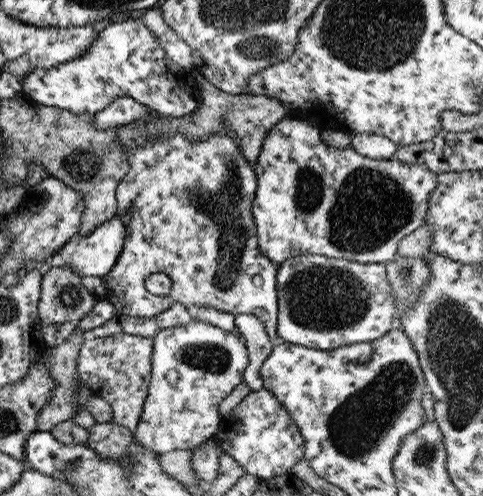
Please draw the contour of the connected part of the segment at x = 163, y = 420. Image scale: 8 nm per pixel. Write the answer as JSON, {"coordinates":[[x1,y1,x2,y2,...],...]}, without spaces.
{"coordinates":[[194,317,186,326,162,328,152,338,152,342,151,382,133,437,142,447,152,449,160,455,170,450,194,449,216,434,223,419,219,410,220,403,230,395,234,387,243,382,243,373,249,362,248,350,244,342,232,332,222,330,198,317]]}

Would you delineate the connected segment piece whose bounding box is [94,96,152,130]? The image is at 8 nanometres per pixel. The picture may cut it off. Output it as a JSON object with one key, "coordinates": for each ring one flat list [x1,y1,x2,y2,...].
{"coordinates":[[116,97,108,107,96,113,94,124,96,124,98,130,112,128,112,126,119,127,132,121,137,122,138,119,144,118,144,115,150,113,150,111,152,111,152,108,136,102,134,98]]}

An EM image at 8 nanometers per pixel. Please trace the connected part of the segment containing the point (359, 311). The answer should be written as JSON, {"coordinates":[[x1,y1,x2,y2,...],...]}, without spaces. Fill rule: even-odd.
{"coordinates":[[318,254,292,256,279,265,276,288,278,335,283,342,329,351,378,339,393,328,395,301,382,263,363,264]]}

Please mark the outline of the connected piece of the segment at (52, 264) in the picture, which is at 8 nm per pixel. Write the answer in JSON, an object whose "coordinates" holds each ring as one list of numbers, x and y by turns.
{"coordinates":[[116,216,112,220,107,220,104,224,96,226,94,232,87,238,82,238,77,233,58,253,55,253,50,259,45,259,43,269,71,266,75,270,75,274,79,274,81,278,86,276,103,278,118,263,128,236,126,225,122,223,122,219]]}

